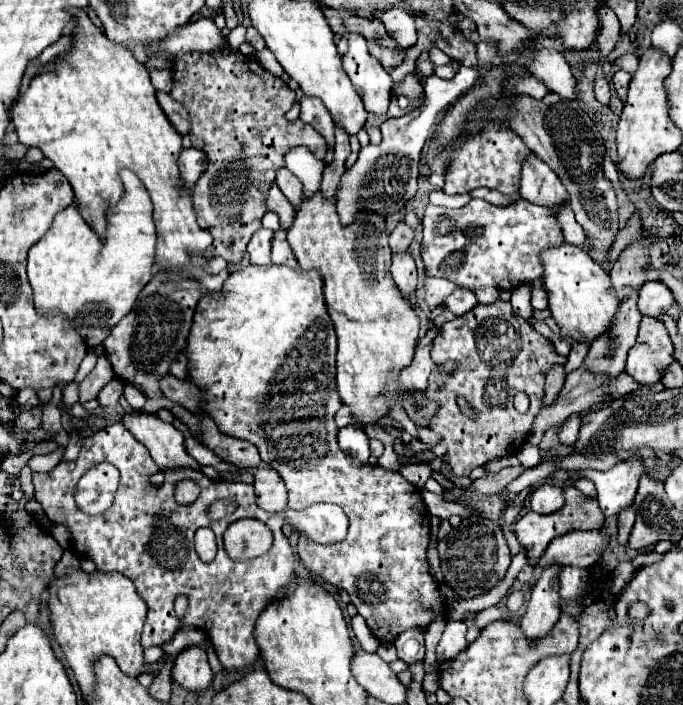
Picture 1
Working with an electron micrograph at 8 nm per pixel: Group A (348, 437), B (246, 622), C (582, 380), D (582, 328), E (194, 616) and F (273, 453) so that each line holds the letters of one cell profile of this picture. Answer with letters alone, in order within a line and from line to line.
A
B E
C
D
F

